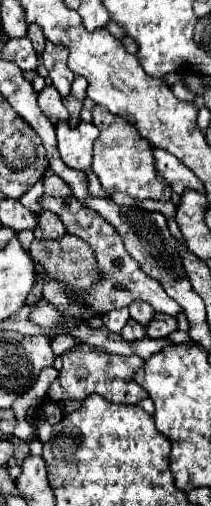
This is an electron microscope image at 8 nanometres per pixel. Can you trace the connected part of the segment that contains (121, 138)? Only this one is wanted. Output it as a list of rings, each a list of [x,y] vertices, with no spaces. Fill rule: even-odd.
[[[96,106],[92,110],[94,116],[94,126],[100,130],[100,136],[96,138],[94,144],[94,162],[92,162],[92,172],[98,176],[102,188],[112,196],[114,192],[126,192],[132,198],[138,200],[160,200],[168,202],[172,196],[172,190],[164,180],[160,180],[160,174],[154,170],[154,160],[152,160],[152,146],[128,124],[128,120],[110,114],[106,108]]]

